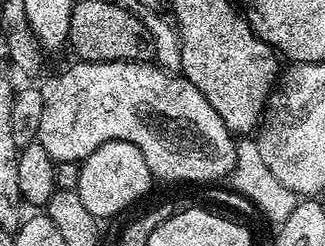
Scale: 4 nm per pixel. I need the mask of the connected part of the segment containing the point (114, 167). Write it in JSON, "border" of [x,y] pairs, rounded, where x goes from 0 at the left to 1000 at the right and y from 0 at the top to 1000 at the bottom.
{"border":[[[342,569],[314,593],[302,593],[302,610],[289,610],[289,626],[268,634],[246,667],[240,756],[231,776],[252,805],[265,854],[277,854],[277,870],[289,870],[298,894],[311,902],[329,902],[342,878],[388,858],[415,813],[437,809],[452,789],[455,760],[465,748],[474,748],[474,720],[468,695],[449,675],[449,642],[437,642],[437,610],[400,577]]]}

